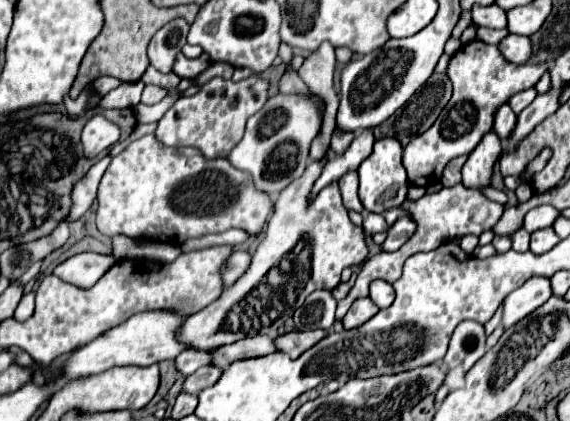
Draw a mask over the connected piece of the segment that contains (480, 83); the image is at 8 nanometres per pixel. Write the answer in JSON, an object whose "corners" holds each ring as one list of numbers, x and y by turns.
{"corners":[[473,40,451,58,447,74,453,82,453,96,449,104,443,108,433,128,423,132,423,136,415,136,403,148,403,166,407,170,407,178,415,186,429,186,441,180,441,172,445,164,461,154,469,154,485,132,493,128,495,110,505,104,513,94,533,88,539,78,547,72,547,64,511,64,503,58,497,46]]}

